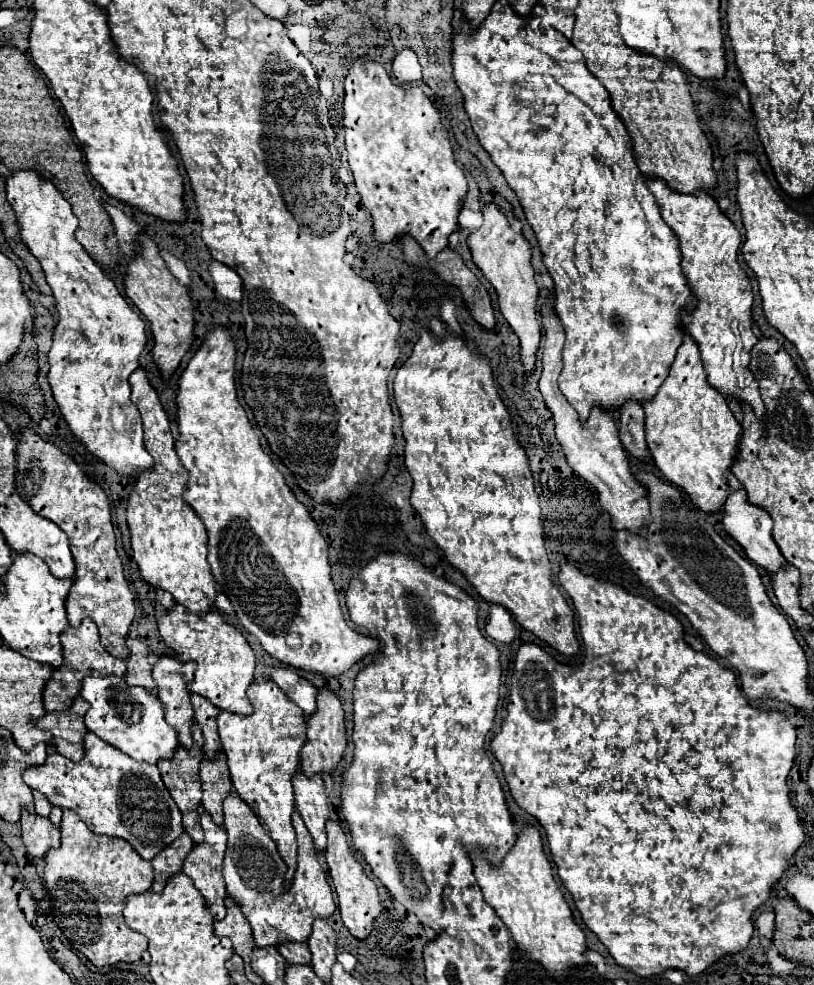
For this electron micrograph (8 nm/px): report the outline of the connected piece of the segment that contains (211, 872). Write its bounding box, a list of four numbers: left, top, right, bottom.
[182,809,226,919]

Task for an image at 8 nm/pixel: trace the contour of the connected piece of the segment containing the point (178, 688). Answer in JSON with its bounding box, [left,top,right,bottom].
[154,655,196,749]

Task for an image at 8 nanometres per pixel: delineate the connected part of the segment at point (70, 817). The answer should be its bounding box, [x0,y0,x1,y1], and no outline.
[44,809,154,967]

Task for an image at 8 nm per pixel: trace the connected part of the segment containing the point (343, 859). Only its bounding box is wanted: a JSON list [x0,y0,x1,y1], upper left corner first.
[324,821,382,939]

